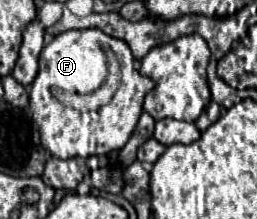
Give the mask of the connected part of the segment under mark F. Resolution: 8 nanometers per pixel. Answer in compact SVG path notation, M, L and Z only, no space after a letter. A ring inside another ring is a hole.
M68 30L68 32L54 36L40 52L40 70L38 70L36 80L30 86L30 110L32 110L34 122L40 126L42 146L52 156L56 156L60 160L68 160L68 158L76 158L76 156L88 158L88 156L94 156L94 154L108 154L112 150L122 148L128 142L128 138L132 136L132 132L138 124L138 118L142 114L144 96L152 88L154 88L154 82L150 78L140 76L140 72L134 68L134 56L132 56L130 48L126 46L126 42L122 42L118 38L110 38L102 30ZM104 50L112 50L114 54L118 54L118 64L120 64L118 90L114 92L112 100L106 106L100 106L94 112L76 110L72 106L72 94L90 94L100 84L104 84L104 80L108 76L108 56L106 56Z

